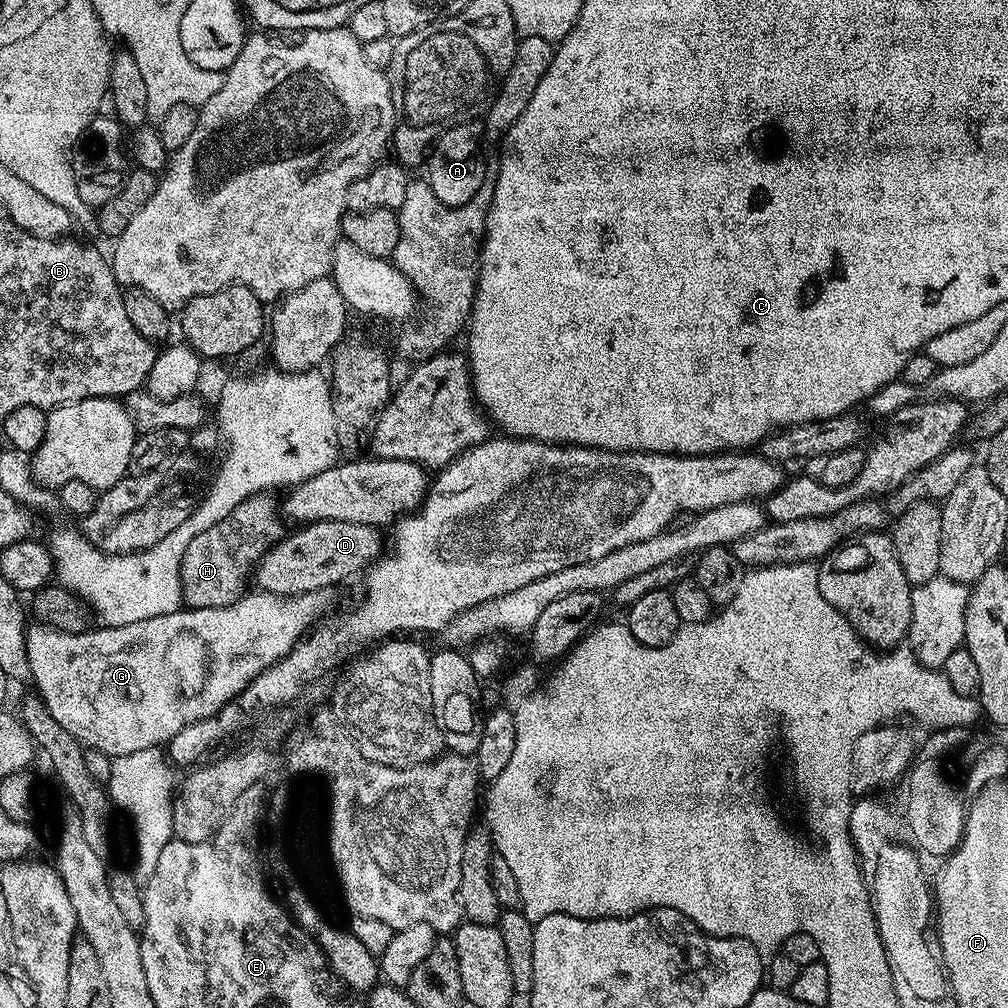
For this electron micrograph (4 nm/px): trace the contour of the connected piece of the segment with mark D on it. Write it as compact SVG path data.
M314 520L297 528L300 529L285 535L256 565L254 584L259 591L297 596L323 588L335 589L335 584L350 579L355 572L363 573L380 559L386 548L385 537L384 540L380 537L381 529L362 522Z

